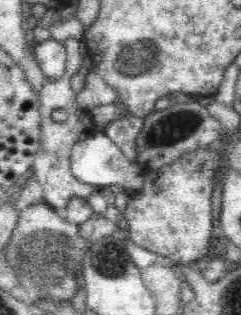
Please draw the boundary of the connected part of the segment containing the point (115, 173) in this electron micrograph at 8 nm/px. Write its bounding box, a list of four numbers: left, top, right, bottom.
[70,130,143,192]

